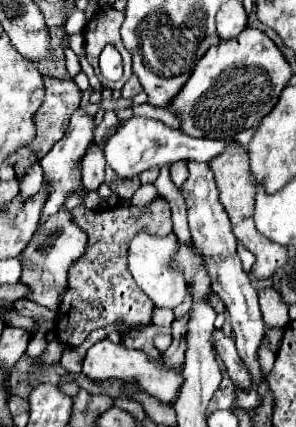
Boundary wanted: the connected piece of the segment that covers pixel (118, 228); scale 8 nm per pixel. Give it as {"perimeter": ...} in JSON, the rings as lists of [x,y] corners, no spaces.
{"perimeter":[[[158,198],[150,204],[150,208],[136,206],[116,206],[108,210],[88,210],[86,206],[78,206],[72,210],[74,220],[88,234],[88,250],[84,258],[78,260],[70,268],[68,290],[62,300],[62,310],[66,308],[68,328],[58,328],[60,342],[68,346],[80,346],[90,330],[104,328],[116,320],[124,320],[126,324],[134,322],[152,322],[154,304],[152,300],[134,284],[134,278],[128,270],[128,242],[140,230],[150,230],[152,234],[166,236],[173,231],[171,211],[166,200]]]}

